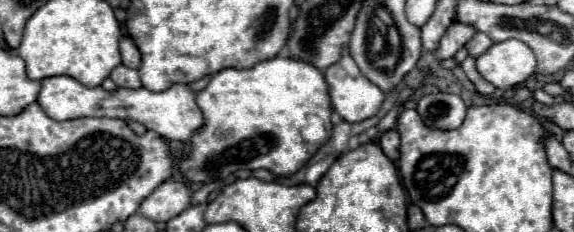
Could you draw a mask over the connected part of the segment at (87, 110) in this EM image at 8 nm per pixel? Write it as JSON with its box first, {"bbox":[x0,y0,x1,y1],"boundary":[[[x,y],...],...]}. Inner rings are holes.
{"bbox":[37,76,203,142],"boundary":[[[51,76],[41,80],[41,92],[37,102],[53,120],[71,120],[83,116],[137,120],[145,128],[155,130],[167,140],[187,142],[203,126],[203,114],[195,102],[195,92],[189,88],[189,84],[173,84],[163,92],[151,92],[147,88],[137,88],[137,90],[119,88],[115,92],[105,92],[101,86],[87,88],[77,80],[73,80],[71,76]]]}

